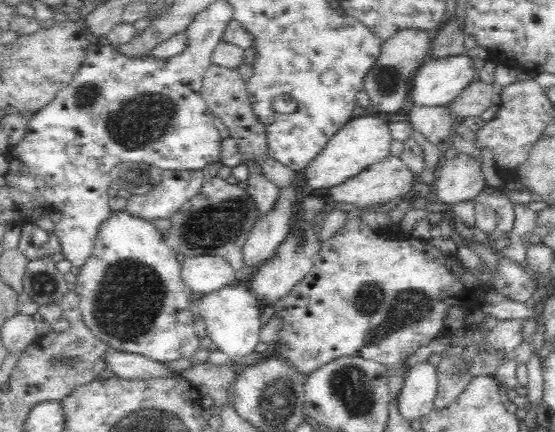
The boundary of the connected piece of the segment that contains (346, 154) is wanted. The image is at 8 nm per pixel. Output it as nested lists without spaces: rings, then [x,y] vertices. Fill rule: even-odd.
[[[373,116],[356,117],[341,125],[329,142],[305,165],[302,180],[313,190],[329,190],[344,180],[363,172],[369,164],[385,158],[390,153],[389,131],[386,122]]]

